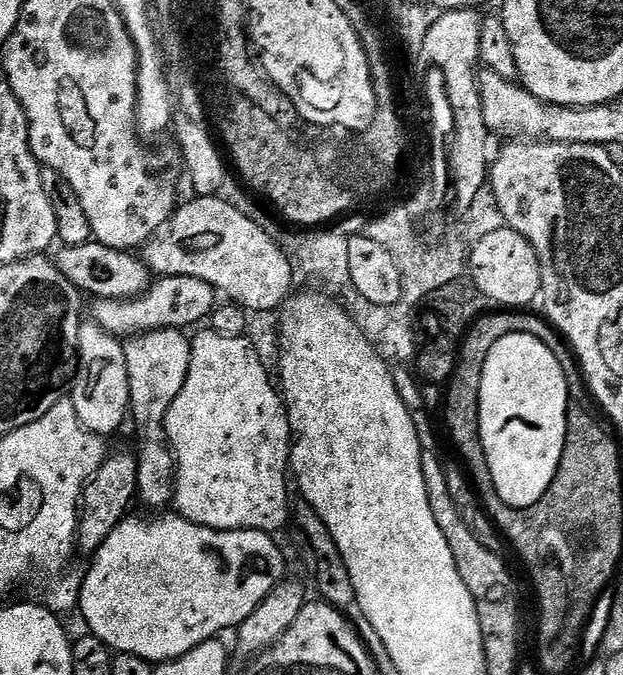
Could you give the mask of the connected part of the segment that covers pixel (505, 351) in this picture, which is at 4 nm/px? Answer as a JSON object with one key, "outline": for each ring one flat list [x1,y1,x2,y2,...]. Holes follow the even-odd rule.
{"outline":[[506,334,498,342,494,342,494,350,484,363,484,376,480,397,480,433,482,446,488,459,486,469,490,477,491,487,500,495,500,504,509,504,512,508,527,510,534,506,550,490,550,482,554,482,554,474,558,470,558,462,562,462,562,450,566,446,566,430,568,426,568,406,570,389,568,379,564,376,562,366,558,366,558,358,538,338,530,334],[490,372,520,372,516,380,512,376,490,376]]}

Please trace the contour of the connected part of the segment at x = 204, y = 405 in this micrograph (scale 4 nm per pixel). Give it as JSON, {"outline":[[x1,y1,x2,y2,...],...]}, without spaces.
{"outline":[[200,332,197,336,191,337,192,341,192,353,190,354,190,366,188,367,188,373,186,374,186,382,182,386,182,390,178,394,178,398,174,398,174,402,168,407,168,413,164,419,164,425,166,426,166,434,168,435,168,442,172,446,172,454,176,458,176,479,174,481,174,508,179,515,185,516,190,522,195,524,201,524,207,528,256,528,260,532,266,532,269,534,275,533,275,528,280,528,284,523,289,523,290,520,290,500,288,504,288,484,290,488,290,453,292,451,292,431,288,425,288,409,285,408,281,393,278,391,277,385,268,377,268,372,264,369,264,364,260,361,260,356,256,353,256,348,247,340,244,336,223,336,220,332]]}

